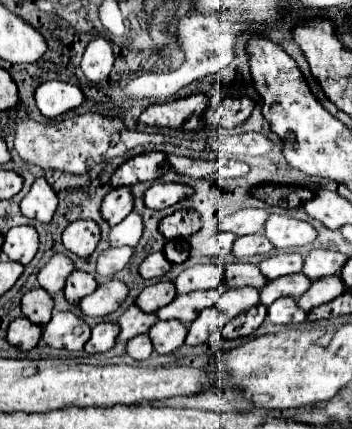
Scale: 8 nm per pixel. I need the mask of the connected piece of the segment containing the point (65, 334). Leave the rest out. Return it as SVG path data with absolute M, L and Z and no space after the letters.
M54 313L50 323L42 329L42 343L54 349L80 351L90 339L90 327L74 313Z

